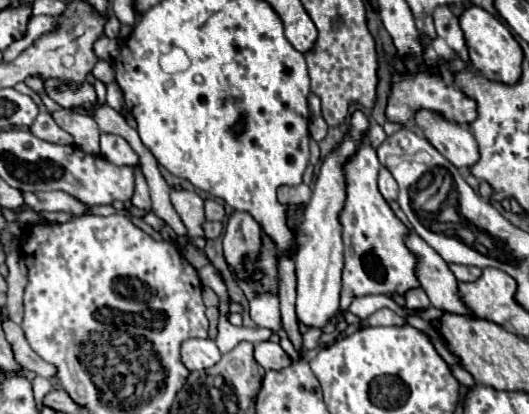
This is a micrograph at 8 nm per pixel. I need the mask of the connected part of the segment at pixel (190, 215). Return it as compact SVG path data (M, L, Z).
M172 189L170 199L178 215L182 217L184 225L188 227L188 233L192 237L204 237L202 223L204 223L204 201L194 193L194 191L184 191L184 189Z

